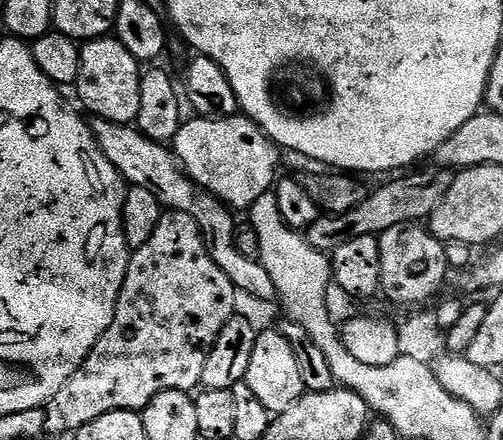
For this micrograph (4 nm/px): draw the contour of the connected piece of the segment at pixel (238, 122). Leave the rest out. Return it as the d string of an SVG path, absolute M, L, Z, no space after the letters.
M242 113L228 119L188 118L175 135L173 150L180 167L187 172L196 187L208 191L232 209L250 209L257 197L268 194L277 182L275 170L279 167L280 148L275 146L272 139L252 119Z

